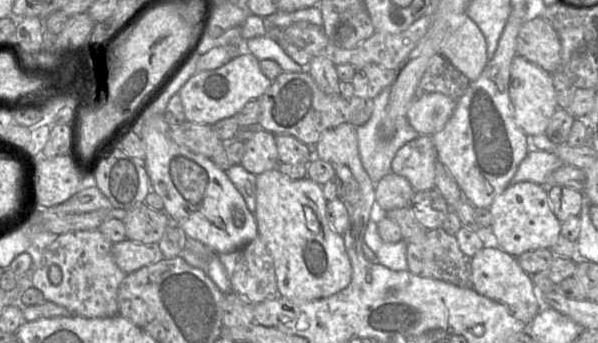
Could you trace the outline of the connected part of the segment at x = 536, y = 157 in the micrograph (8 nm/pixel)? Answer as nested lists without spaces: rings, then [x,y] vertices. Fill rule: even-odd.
[[[528,152],[510,183],[532,182],[548,187],[552,173],[563,165],[564,163],[553,152]]]

